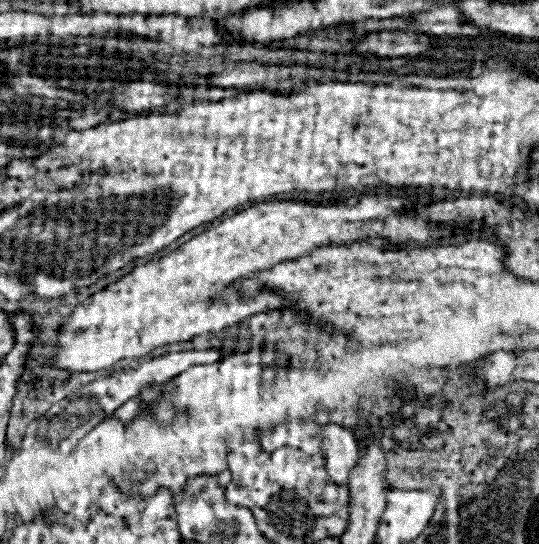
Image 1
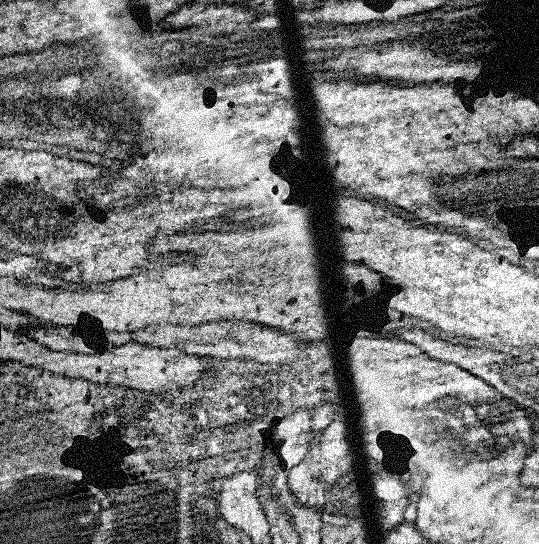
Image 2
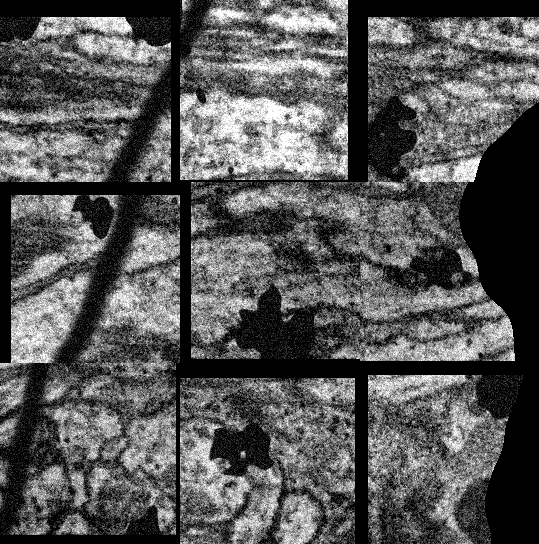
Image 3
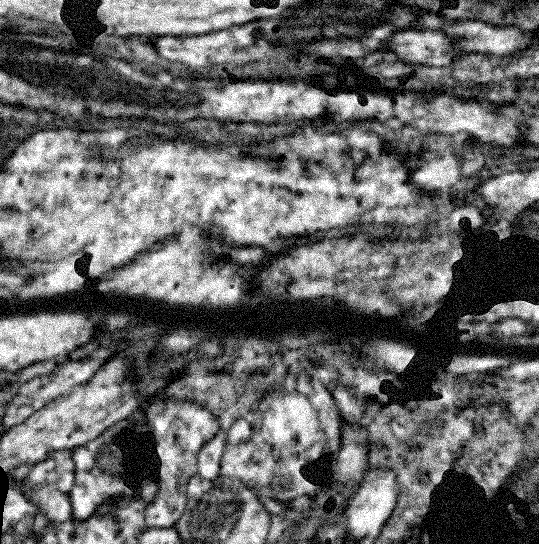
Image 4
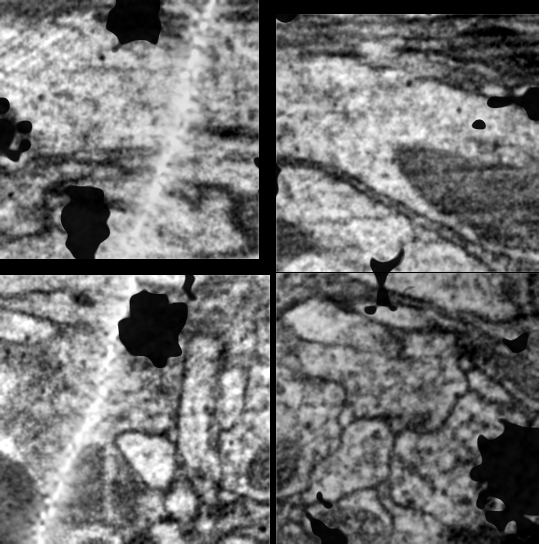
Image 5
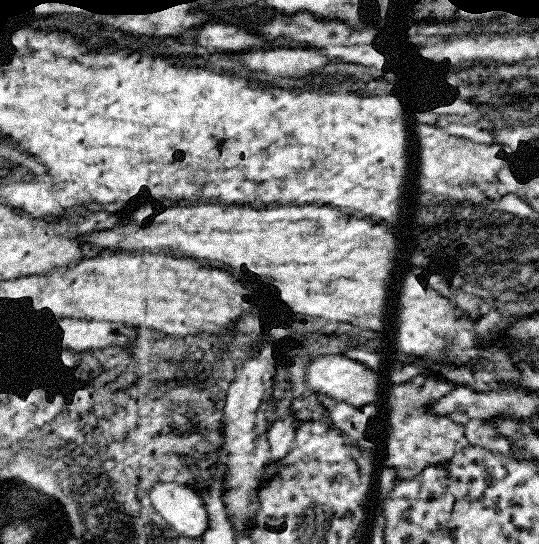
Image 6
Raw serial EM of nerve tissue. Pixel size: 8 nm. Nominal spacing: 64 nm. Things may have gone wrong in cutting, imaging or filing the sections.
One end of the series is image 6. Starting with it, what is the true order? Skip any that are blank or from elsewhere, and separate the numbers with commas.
6, 5, 1, 2, 3, 4

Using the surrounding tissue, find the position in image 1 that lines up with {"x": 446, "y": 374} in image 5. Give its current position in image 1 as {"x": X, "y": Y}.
{"x": 145, "y": 418}

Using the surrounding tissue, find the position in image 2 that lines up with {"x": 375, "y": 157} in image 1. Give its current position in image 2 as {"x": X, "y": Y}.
{"x": 259, "y": 130}

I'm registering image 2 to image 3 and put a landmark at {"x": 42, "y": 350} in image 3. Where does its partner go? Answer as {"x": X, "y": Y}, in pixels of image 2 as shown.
{"x": 485, "y": 307}

